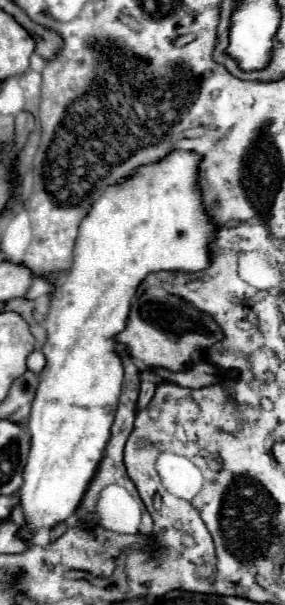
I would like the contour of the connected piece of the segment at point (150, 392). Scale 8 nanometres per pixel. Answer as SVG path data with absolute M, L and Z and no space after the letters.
M142 381L142 383L140 383L138 407L140 407L140 409L146 409L148 403L150 403L150 399L154 397L154 393L156 393L156 383L152 383L152 381Z

